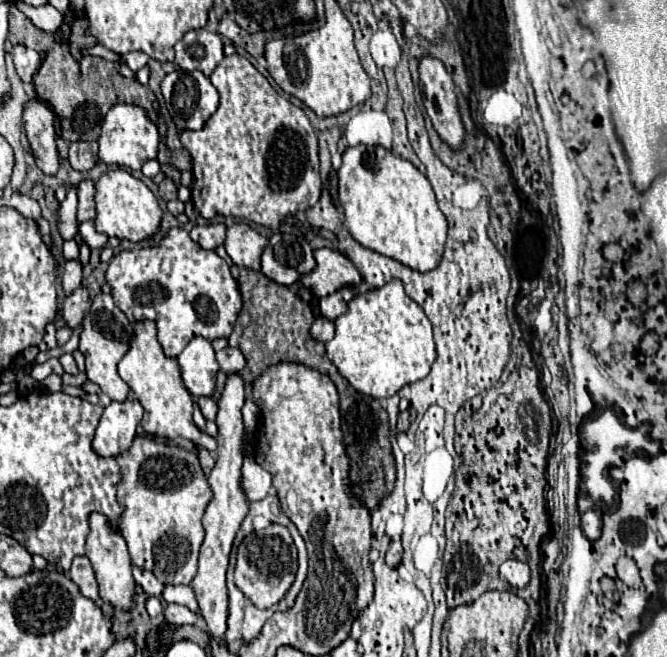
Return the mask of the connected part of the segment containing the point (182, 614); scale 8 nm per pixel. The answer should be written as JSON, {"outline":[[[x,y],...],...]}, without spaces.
{"outline":[[[168,605],[164,615],[166,615],[166,621],[172,625],[196,625],[198,623],[198,615],[192,613],[184,605]]]}

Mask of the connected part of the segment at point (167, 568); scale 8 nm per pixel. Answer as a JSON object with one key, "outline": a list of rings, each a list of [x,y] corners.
{"outline":[[[136,437],[130,449],[120,453],[116,461],[124,477],[118,487],[118,501],[124,505],[120,533],[128,543],[132,563],[152,571],[164,585],[188,585],[196,577],[198,569],[198,549],[204,539],[202,515],[206,505],[212,501],[212,489],[208,487],[208,479],[202,471],[198,455],[170,441]]]}

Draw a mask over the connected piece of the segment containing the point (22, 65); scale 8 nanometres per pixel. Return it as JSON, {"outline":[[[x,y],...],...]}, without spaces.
{"outline":[[[16,45],[14,51],[12,51],[12,55],[14,55],[14,67],[16,67],[20,79],[22,79],[26,85],[30,85],[34,73],[36,73],[38,67],[40,67],[40,61],[42,61],[40,55],[38,55],[34,49],[28,49],[28,47],[24,47],[24,45]]]}

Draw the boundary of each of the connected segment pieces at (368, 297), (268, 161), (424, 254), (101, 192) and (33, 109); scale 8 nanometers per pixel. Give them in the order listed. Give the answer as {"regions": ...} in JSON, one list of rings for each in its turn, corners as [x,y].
{"regions":[[[[400,279],[356,295],[348,303],[346,313],[334,323],[336,335],[326,343],[326,355],[356,391],[374,399],[392,397],[404,385],[420,381],[430,373],[436,359],[432,325],[424,309],[406,295]]],[[[234,53],[224,57],[212,73],[212,85],[220,93],[218,111],[208,119],[200,131],[184,131],[180,141],[192,155],[192,203],[202,219],[214,217],[238,217],[254,221],[256,225],[278,229],[286,217],[294,217],[300,211],[316,205],[322,193],[320,165],[318,165],[318,139],[306,113],[278,95],[268,79],[254,69],[254,65]]],[[[356,145],[356,147],[348,147],[342,153],[342,167],[338,171],[338,179],[340,179],[338,195],[340,195],[340,203],[344,207],[344,217],[346,217],[344,227],[362,247],[368,247],[380,255],[392,257],[400,261],[402,265],[408,265],[416,271],[432,271],[440,263],[448,223],[442,211],[438,209],[430,181],[410,161],[400,159],[398,155],[394,155],[392,151],[380,145],[374,145],[374,147]]],[[[112,169],[96,181],[96,211],[96,231],[106,233],[108,237],[128,239],[132,243],[140,243],[154,237],[164,215],[156,195],[140,179],[132,177],[124,169]]],[[[28,99],[22,113],[24,131],[32,153],[36,157],[36,165],[46,173],[54,175],[58,171],[58,145],[56,145],[56,115],[54,111],[40,99]]]]}

